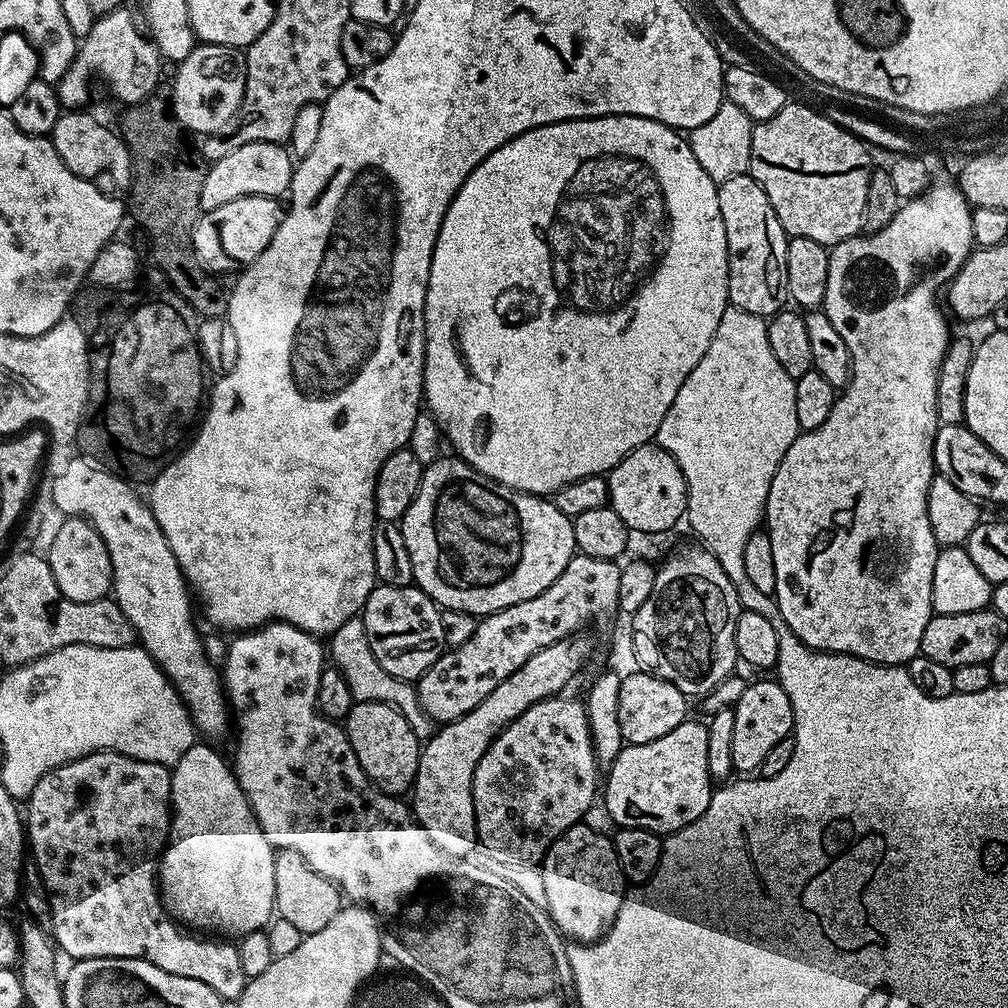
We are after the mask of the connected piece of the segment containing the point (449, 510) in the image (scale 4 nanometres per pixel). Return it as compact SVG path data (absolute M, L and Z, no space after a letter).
M444 454L433 464L425 467L422 482L418 486L418 494L414 494L414 502L410 502L406 514L398 523L402 530L402 538L406 538L406 550L410 550L410 566L415 587L421 588L441 609L462 610L471 616L483 618L498 610L506 610L518 602L526 602L530 598L542 594L542 590L549 588L558 578L558 574L562 574L562 570L566 570L566 566L578 552L572 521L573 517L562 514L562 510L558 510L552 505L551 499L532 496L529 492L519 492L510 486L499 484L497 480L486 478L481 472L474 470L474 466L470 466L459 456Z

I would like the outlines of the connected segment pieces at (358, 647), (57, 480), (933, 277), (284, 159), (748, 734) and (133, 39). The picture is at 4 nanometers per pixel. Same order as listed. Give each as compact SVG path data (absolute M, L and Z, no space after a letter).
M363 619L342 622L338 630L330 637L330 660L346 678L346 686L350 686L350 694L357 704L362 702L382 702L396 708L410 722L414 734L422 742L432 737L434 721L422 710L420 699L413 685L407 680L394 678L394 674L386 674L382 666L378 666L378 658L374 658L374 650L370 650L370 642L366 638Z
M79 459L70 461L53 478L50 499L66 518L83 518L94 526L110 554L111 595L130 626L134 626L139 647L148 651L176 687L197 733L222 735L230 728L230 705L224 682L217 665L204 653L201 633L196 633L190 589L166 542L166 534L162 534L151 507L140 501L129 481L91 459Z
M937 182L930 183L920 196L901 203L898 214L894 214L894 218L882 230L857 234L848 240L831 245L828 253L830 270L826 278L826 294L822 310L826 318L830 318L834 330L838 330L838 334L845 340L846 350L850 350L852 377L848 379L848 385L837 395L834 410L830 410L826 422L822 422L818 430L801 432L794 446L786 450L786 458L782 458L774 474L774 482L770 482L770 494L766 498L764 511L770 547L774 549L776 611L779 619L784 619L783 627L816 652L845 652L848 656L870 660L873 664L893 666L907 665L908 661L920 655L922 633L926 631L926 622L930 622L934 615L932 583L938 545L934 538L934 530L930 530L930 514L926 510L926 498L930 490L930 482L936 472L932 447L938 427L936 419L938 370L942 366L942 358L946 354L950 339L949 317L941 301L940 304L936 301L936 295L939 292L941 295L948 281L955 278L973 250L972 208L968 200L955 183L937 184Z
M250 142L246 146L238 146L226 158L211 161L206 182L202 182L201 213L218 210L218 206L226 206L226 202L234 202L234 198L243 196L270 196L280 198L291 189L294 160L287 147L266 142Z
M775 679L752 680L745 693L734 705L734 758L733 769L740 774L755 773L762 766L762 758L793 731L792 707L786 690Z
M116 8L113 12L96 17L94 26L90 26L90 34L79 41L74 62L58 85L60 103L65 109L80 110L87 105L84 103L88 100L88 83L92 76L104 76L109 90L124 106L142 102L159 89L156 87L160 84L161 54L130 8Z

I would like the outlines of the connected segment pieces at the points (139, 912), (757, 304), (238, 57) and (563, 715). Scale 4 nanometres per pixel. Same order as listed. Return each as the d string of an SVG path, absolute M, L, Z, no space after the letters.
M92 752L44 775L26 801L26 844L48 892L52 911L50 936L55 947L63 955L65 952L72 956L73 961L138 958L166 970L166 974L194 978L194 982L210 986L221 1000L235 1002L246 983L236 944L185 931L168 915L160 898L158 865L168 843L171 803L169 765L130 758L121 752Z
M745 174L721 180L716 193L718 210L722 210L722 226L726 226L728 303L738 310L746 310L746 314L771 318L789 303L786 286L786 250L790 237L785 232L782 222L778 222L778 214L774 214L774 206L770 206L770 198L766 198L766 190L758 186L752 175Z
M201 44L185 60L179 61L176 81L170 91L170 107L177 120L189 133L220 132L238 110L246 86L244 52L221 44Z
M561 694L552 696L549 700L538 702L534 706L530 706L530 710L526 710L526 714L522 714L514 722L510 722L504 728L501 728L497 734L495 742L488 747L486 754L482 754L482 758L478 762L478 766L474 770L474 782L472 783L472 793L474 794L474 818L476 819L476 839L481 849L485 848L494 859L495 863L508 864L507 866L536 866L543 861L544 856L548 853L548 848L556 841L567 828L573 828L574 825L581 823L585 819L584 816L592 808L592 803L598 800L598 781L601 779L602 772L598 767L596 759L596 751L592 745L592 731L590 730L590 722L588 721L588 710L583 699L575 700L569 694Z

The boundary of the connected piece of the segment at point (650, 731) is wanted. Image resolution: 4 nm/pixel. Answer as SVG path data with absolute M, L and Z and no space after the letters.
M635 670L625 675L618 690L618 730L622 730L625 744L641 744L654 742L654 738L662 738L662 734L670 734L674 726L689 719L689 697L685 696L678 686L666 682L652 672Z

